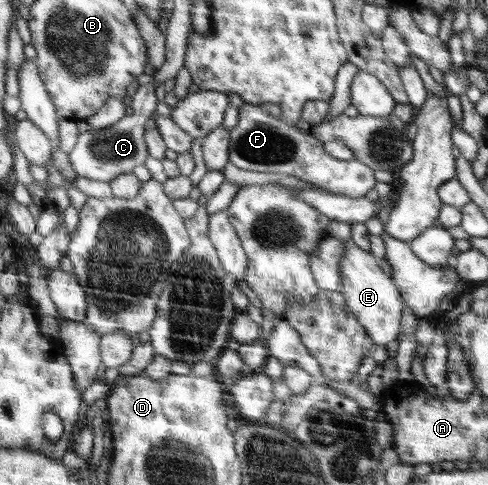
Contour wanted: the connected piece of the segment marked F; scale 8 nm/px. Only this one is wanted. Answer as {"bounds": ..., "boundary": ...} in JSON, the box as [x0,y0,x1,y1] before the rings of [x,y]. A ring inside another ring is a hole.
{"bounds":[229,104,374,198],"boundary":[[[244,104],[239,110],[240,118],[234,130],[229,131],[229,161],[252,172],[272,172],[290,175],[326,192],[352,198],[366,197],[366,192],[374,188],[374,169],[361,160],[340,160],[324,148],[324,142],[309,130],[298,130],[288,126],[286,121],[278,120],[261,110],[260,105]]]}

